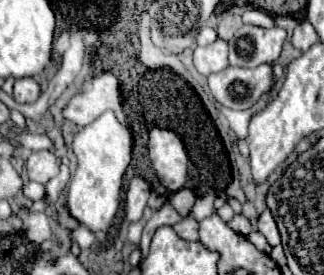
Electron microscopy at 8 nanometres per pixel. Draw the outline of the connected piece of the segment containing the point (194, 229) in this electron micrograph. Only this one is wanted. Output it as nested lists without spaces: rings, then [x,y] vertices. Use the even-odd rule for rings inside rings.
[[[183,218],[181,222],[173,224],[173,230],[179,238],[183,240],[197,240],[197,232],[199,232],[199,222],[195,218]]]

